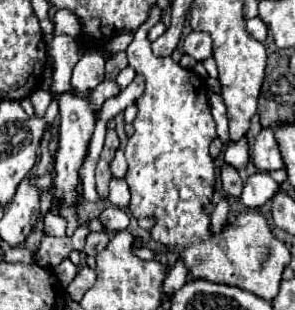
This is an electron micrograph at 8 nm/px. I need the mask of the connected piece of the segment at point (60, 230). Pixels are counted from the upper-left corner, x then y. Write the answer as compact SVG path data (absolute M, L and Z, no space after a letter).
M46 213L42 217L42 223L44 223L44 233L46 235L64 235L66 233L66 219L60 217L60 215L54 215L54 213Z

